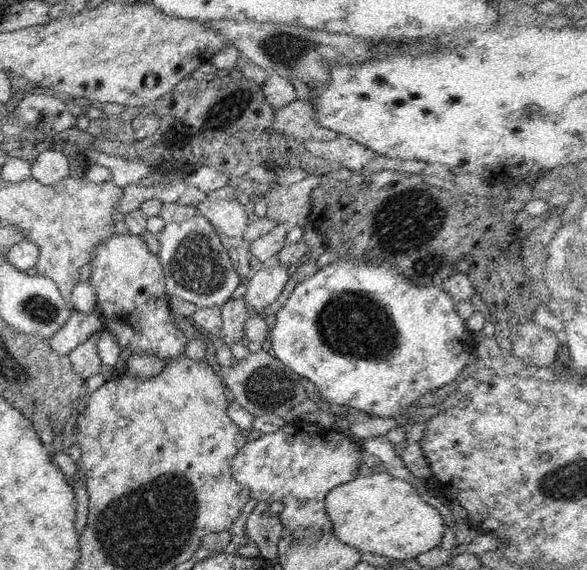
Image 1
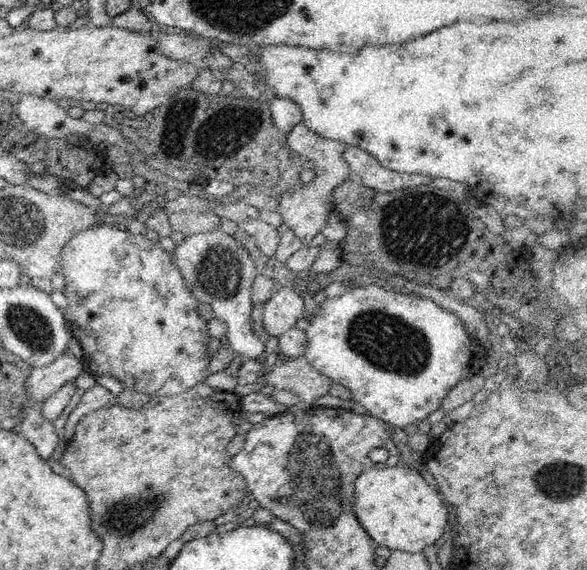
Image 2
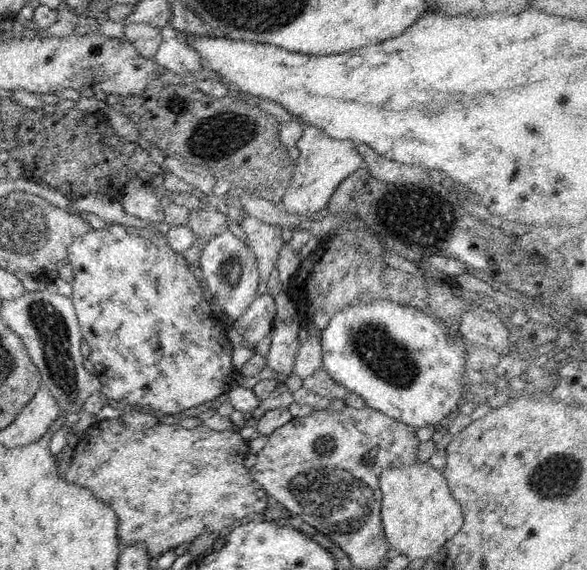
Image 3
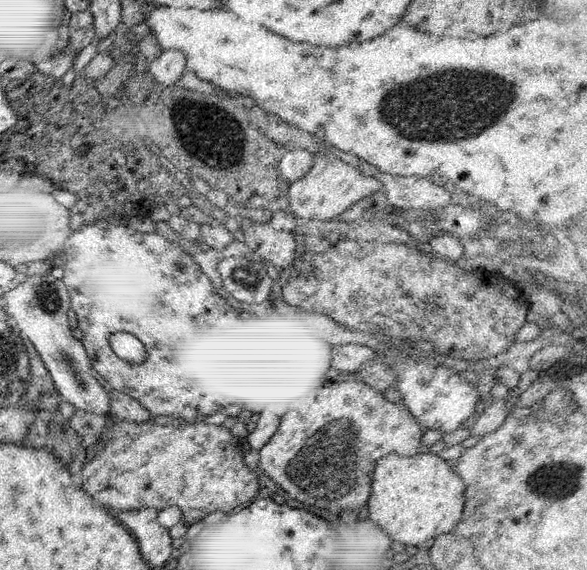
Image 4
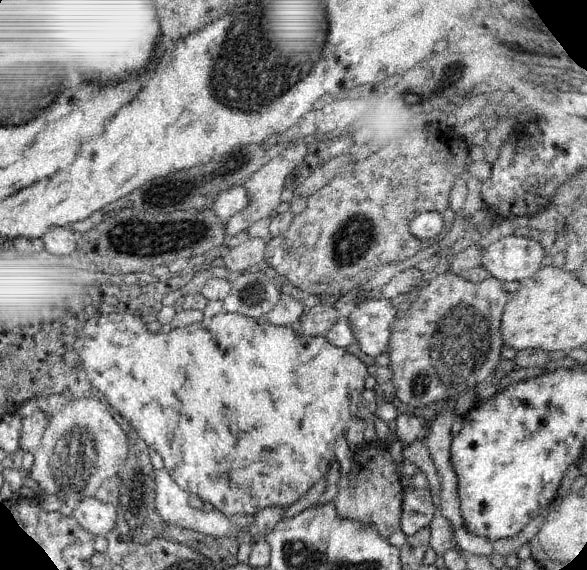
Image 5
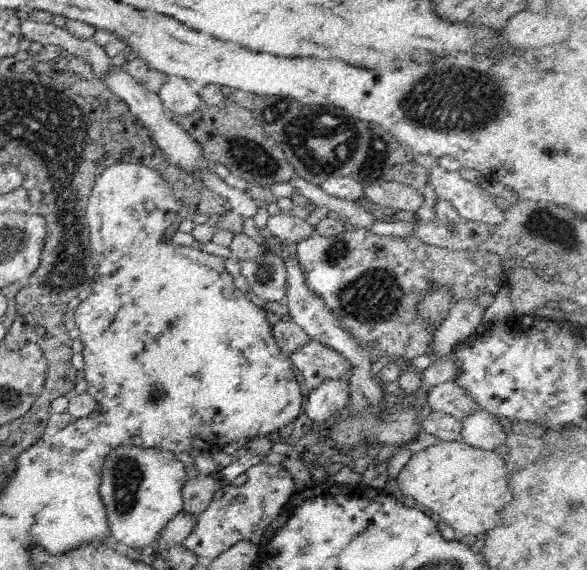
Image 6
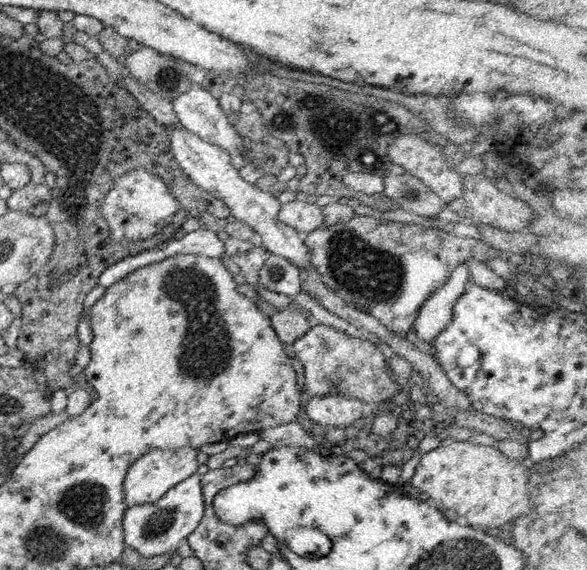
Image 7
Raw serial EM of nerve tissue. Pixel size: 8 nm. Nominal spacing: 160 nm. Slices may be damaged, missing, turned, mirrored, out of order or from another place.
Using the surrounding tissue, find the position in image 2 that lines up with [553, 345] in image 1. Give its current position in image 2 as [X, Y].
[547, 355]

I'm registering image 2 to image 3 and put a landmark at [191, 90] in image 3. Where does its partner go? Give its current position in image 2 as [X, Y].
[182, 90]

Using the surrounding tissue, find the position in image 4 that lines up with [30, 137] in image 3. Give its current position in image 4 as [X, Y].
[41, 137]

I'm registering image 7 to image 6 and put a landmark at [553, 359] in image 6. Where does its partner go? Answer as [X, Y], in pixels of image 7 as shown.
[557, 361]

